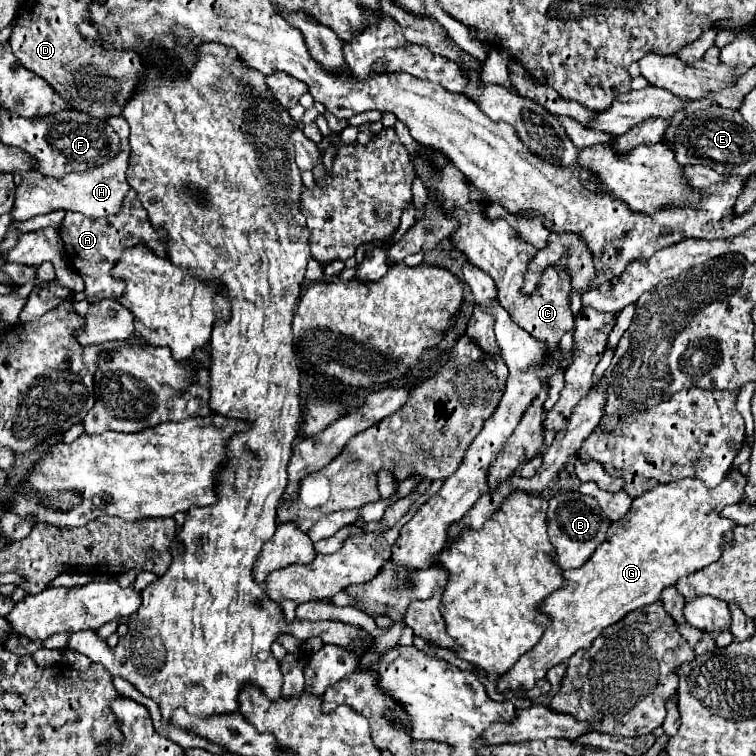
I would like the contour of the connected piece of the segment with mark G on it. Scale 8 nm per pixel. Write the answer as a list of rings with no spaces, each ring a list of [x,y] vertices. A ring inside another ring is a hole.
[[[731,466],[725,474],[723,482],[717,488],[707,488],[699,478],[683,478],[667,484],[659,484],[653,490],[647,490],[643,496],[633,498],[631,508],[623,516],[623,520],[617,520],[611,524],[611,530],[607,532],[607,540],[599,544],[599,548],[593,552],[593,556],[577,570],[565,570],[565,586],[551,596],[547,596],[539,610],[551,616],[551,626],[545,630],[541,640],[525,652],[515,666],[499,678],[497,690],[517,690],[517,688],[533,688],[537,680],[545,678],[547,670],[555,664],[565,662],[571,658],[577,650],[587,648],[591,640],[595,640],[603,628],[619,622],[627,612],[639,610],[643,606],[649,606],[661,598],[663,588],[675,584],[679,578],[689,576],[693,572],[699,572],[719,560],[723,554],[723,546],[731,544],[733,530],[737,528],[735,520],[727,520],[721,516],[721,510],[729,504],[741,502],[745,496],[745,476],[739,472],[739,468]]]

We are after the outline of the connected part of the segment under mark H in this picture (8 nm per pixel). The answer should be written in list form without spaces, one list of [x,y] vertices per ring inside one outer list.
[[[111,116],[111,118],[107,118],[107,122],[121,136],[119,156],[115,156],[115,160],[111,160],[103,166],[91,168],[87,172],[73,172],[71,176],[65,176],[61,180],[43,176],[39,172],[23,174],[23,180],[15,192],[15,204],[13,204],[13,220],[15,222],[23,222],[37,214],[47,214],[53,210],[73,210],[73,212],[81,212],[89,218],[105,218],[105,216],[119,212],[119,208],[123,206],[123,200],[129,192],[129,184],[125,178],[130,155],[130,146],[127,144],[129,126],[125,124],[123,116]]]

